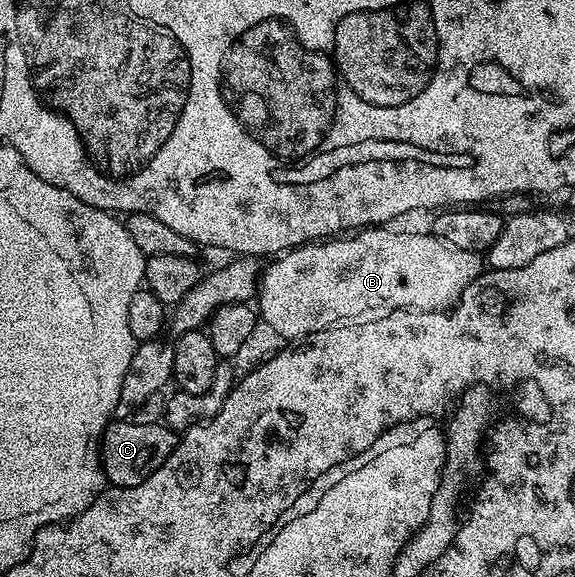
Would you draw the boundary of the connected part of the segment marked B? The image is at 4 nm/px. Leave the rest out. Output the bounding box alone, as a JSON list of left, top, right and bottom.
[256,228,484,340]

